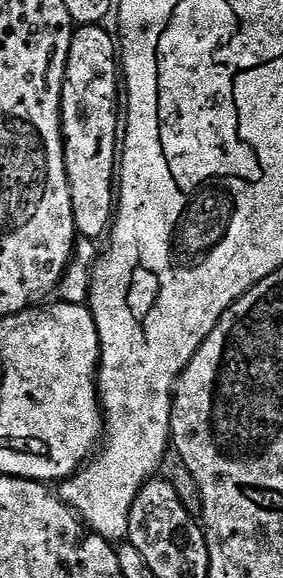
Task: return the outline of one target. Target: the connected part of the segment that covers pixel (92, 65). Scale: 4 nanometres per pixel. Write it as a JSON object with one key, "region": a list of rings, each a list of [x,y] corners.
{"region":[[[102,24],[79,25],[70,42],[74,48],[74,58],[68,56],[66,65],[66,89],[62,91],[62,134],[70,134],[70,168],[66,171],[68,180],[74,178],[74,188],[70,191],[72,208],[78,212],[74,221],[83,238],[101,239],[98,230],[106,221],[106,214],[116,214],[116,155],[120,150],[120,130],[118,134],[118,78],[120,82],[120,62],[116,57],[115,35],[109,34]]]}

